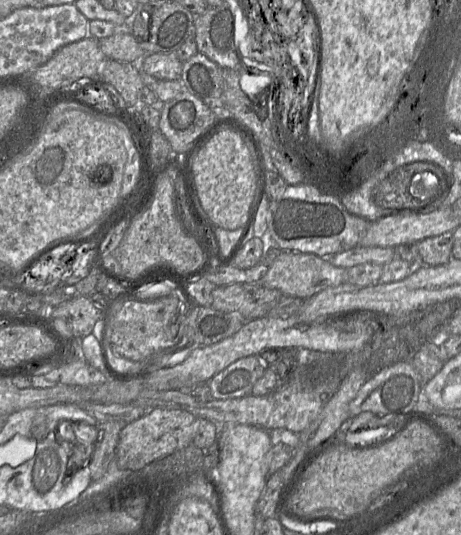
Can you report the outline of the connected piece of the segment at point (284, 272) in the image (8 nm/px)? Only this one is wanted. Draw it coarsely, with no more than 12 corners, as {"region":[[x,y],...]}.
{"region":[[282,251],[260,283],[307,300],[345,283],[346,269]]}

